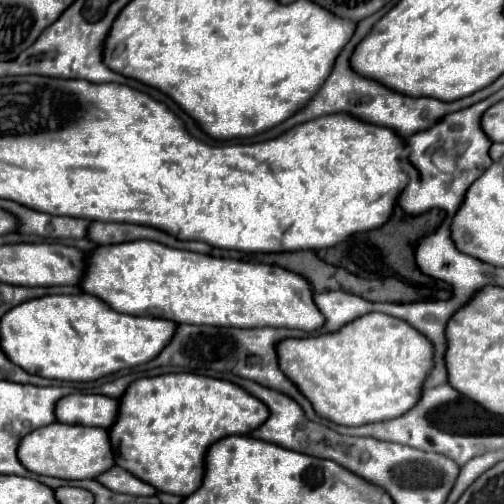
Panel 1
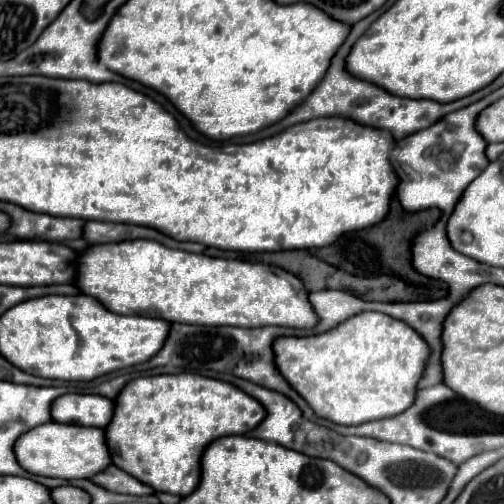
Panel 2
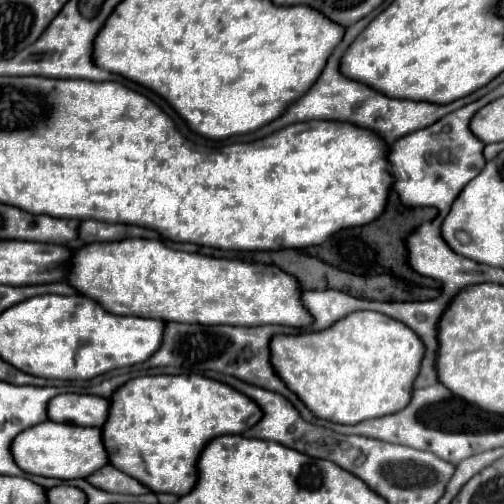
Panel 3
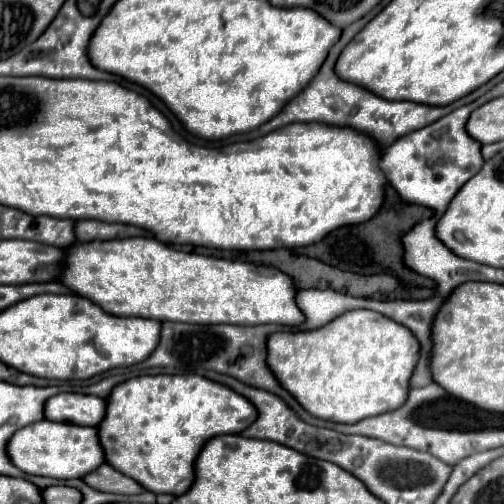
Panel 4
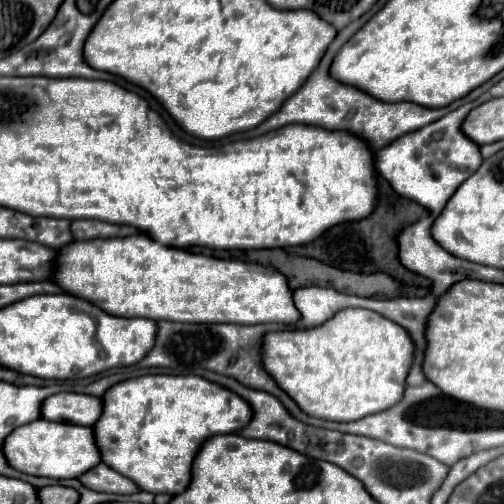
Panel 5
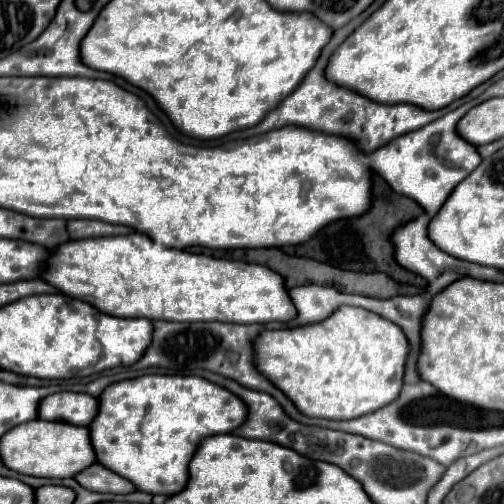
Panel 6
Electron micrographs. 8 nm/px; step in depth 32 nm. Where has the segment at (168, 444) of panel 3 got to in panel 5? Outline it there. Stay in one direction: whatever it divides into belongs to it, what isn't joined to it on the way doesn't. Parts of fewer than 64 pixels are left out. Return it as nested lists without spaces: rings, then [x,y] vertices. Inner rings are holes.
[[[186,374],[186,376],[138,376],[124,382],[118,382],[106,390],[102,396],[102,414],[94,424],[96,446],[100,448],[102,462],[116,470],[118,474],[130,478],[140,490],[152,494],[170,494],[176,496],[186,490],[190,484],[190,464],[202,446],[202,442],[216,434],[232,434],[234,430],[244,428],[252,418],[248,402],[240,400],[232,390],[222,388],[206,378]]]

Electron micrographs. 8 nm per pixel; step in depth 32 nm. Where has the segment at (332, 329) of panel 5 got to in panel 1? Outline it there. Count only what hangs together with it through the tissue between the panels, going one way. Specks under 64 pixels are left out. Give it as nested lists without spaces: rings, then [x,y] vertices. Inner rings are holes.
[[[370,312],[344,324],[340,330],[310,338],[284,338],[276,344],[280,356],[280,370],[294,380],[296,388],[312,402],[318,416],[342,426],[362,426],[370,422],[398,418],[408,412],[420,398],[422,382],[432,368],[432,344],[416,328],[400,318]]]

